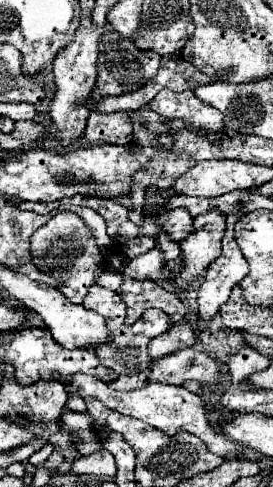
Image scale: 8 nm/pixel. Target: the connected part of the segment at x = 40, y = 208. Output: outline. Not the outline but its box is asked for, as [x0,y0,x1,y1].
[20,201,61,215]

